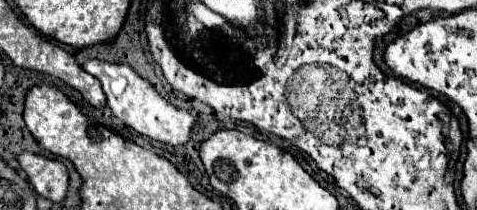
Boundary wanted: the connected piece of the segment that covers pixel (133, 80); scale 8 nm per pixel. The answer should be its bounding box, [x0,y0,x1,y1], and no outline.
[83,60,195,146]

